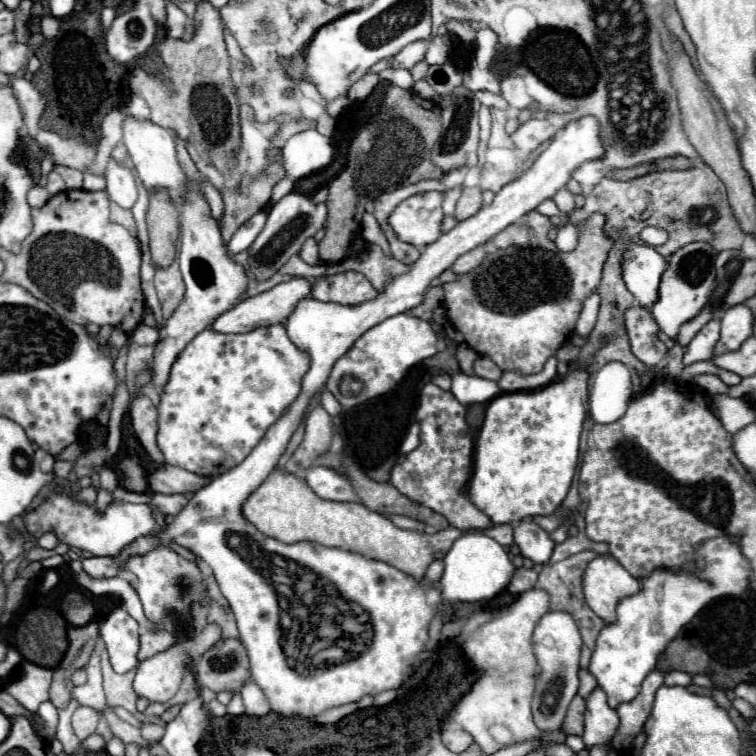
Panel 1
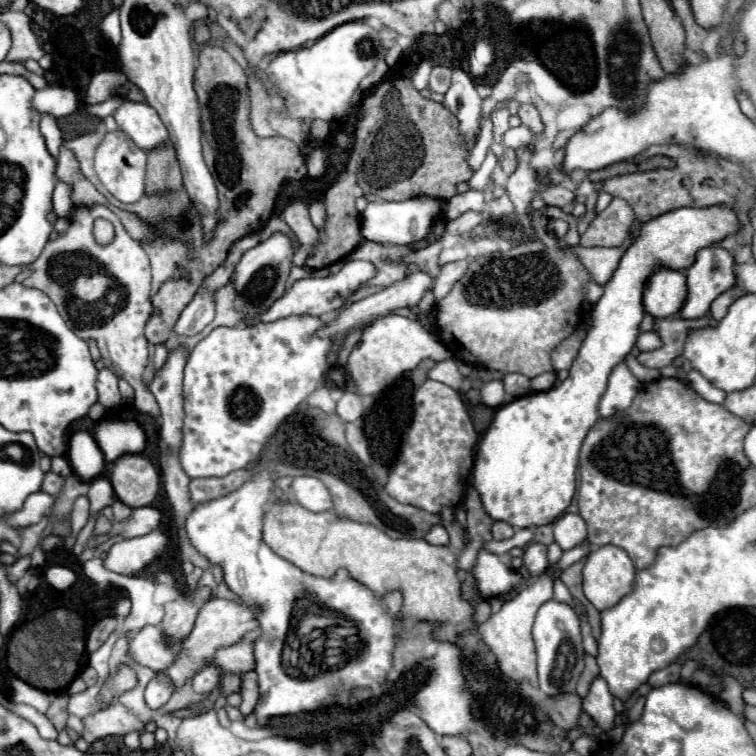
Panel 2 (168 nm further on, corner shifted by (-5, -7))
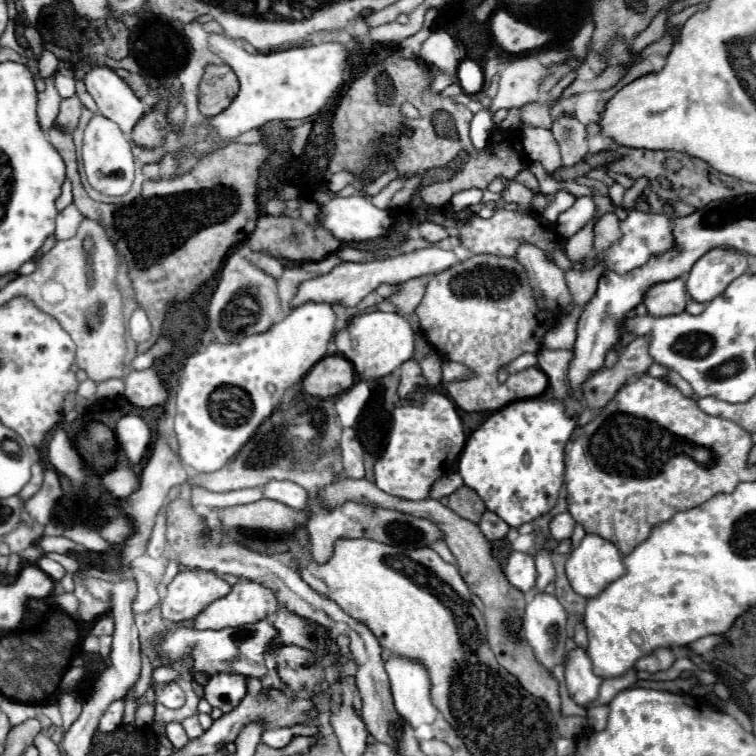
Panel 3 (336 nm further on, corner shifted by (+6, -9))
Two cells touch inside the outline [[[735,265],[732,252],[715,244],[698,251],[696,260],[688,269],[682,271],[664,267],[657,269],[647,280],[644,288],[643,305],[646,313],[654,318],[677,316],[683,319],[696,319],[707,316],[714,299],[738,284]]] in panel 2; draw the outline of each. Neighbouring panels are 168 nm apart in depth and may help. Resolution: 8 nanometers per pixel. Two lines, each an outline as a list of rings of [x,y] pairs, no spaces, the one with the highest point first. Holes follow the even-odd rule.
[[[719,244],[711,245],[711,247],[705,247],[705,249],[698,251],[696,260],[693,261],[691,267],[685,269],[688,296],[685,298],[682,310],[677,313],[677,317],[683,317],[683,319],[696,319],[707,316],[714,299],[720,296],[721,293],[725,293],[738,284],[735,265],[732,252],[723,249]]]
[[[657,269],[647,280],[643,292],[646,313],[654,318],[677,316],[688,296],[685,270]]]

